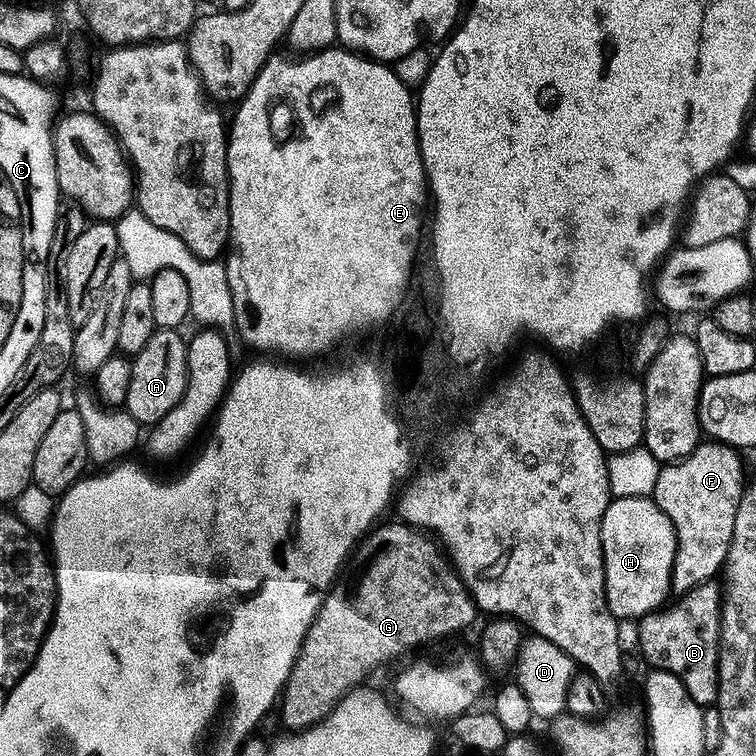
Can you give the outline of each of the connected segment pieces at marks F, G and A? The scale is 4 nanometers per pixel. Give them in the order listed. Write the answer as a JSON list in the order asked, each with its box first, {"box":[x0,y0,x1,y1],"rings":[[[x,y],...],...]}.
[{"box":[654,443,746,592],"rings":[[[701,443],[684,460],[660,469],[654,499],[670,518],[678,538],[672,592],[692,592],[721,575],[734,538],[740,499],[746,491],[741,453],[727,444]]]},{"box":[278,522,478,733],"rings":[[[402,522],[395,523],[396,524],[385,523],[383,526],[377,527],[375,531],[361,543],[350,561],[350,567],[347,569],[346,575],[337,583],[336,587],[324,597],[322,610],[318,614],[314,626],[308,631],[308,636],[304,640],[304,645],[300,651],[300,657],[296,660],[296,665],[290,674],[288,684],[284,688],[282,703],[278,708],[278,716],[280,712],[280,720],[288,727],[287,731],[289,733],[305,732],[306,729],[312,728],[315,724],[321,724],[351,692],[356,691],[357,688],[361,687],[361,685],[367,681],[364,680],[367,676],[372,676],[379,668],[384,668],[387,664],[392,664],[395,660],[402,659],[407,652],[412,652],[415,648],[424,648],[427,644],[436,644],[439,640],[448,640],[451,636],[456,636],[459,632],[466,631],[467,628],[475,622],[476,616],[478,617],[476,600],[468,593],[468,587],[464,585],[464,581],[460,579],[460,575],[456,573],[455,568],[453,568],[451,563],[446,559],[445,553],[441,551],[425,533],[410,528]]]},{"box":[126,330,188,426],"rings":[[[157,330],[150,342],[146,343],[145,349],[134,357],[132,366],[132,381],[128,391],[128,402],[126,411],[136,419],[141,426],[155,426],[160,420],[166,418],[168,414],[183,400],[187,388],[187,350],[188,345],[185,337],[180,337],[181,333],[176,330]]]}]

